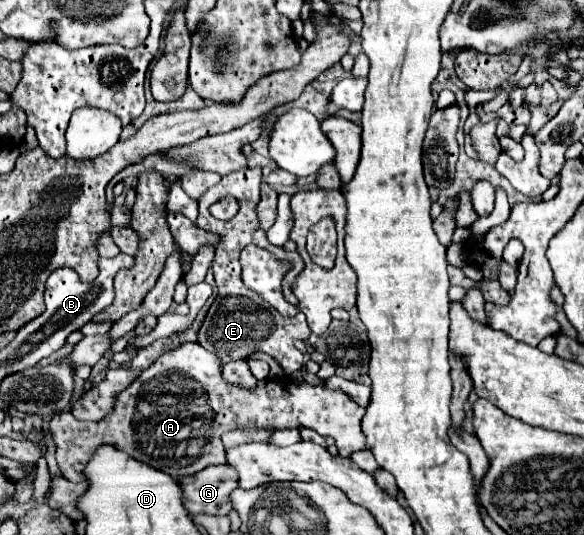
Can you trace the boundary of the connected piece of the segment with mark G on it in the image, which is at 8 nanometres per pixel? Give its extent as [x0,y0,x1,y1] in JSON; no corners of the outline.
[177,466,237,516]

